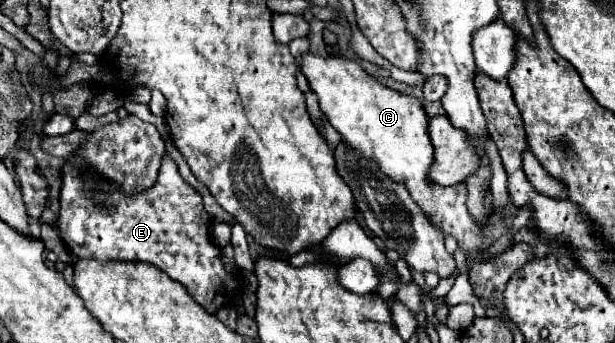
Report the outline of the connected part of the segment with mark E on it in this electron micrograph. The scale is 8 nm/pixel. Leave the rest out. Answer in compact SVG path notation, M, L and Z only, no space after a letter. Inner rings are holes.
M164 155L156 185L136 193L136 197L128 197L120 185L100 177L90 165L76 167L66 161L56 225L70 255L96 261L148 261L180 281L210 313L216 313L230 299L230 277L222 267L220 249L210 237L212 219L202 205L202 197L182 179L170 155ZM98 199L114 201L104 203Z

